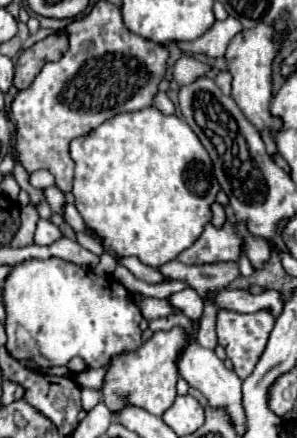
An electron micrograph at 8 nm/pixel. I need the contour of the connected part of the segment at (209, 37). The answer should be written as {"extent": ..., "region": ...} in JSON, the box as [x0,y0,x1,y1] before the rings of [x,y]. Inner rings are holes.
{"extent":[178,18,242,58],"region":[[[228,18],[224,22],[216,22],[204,36],[192,42],[178,42],[178,46],[184,52],[196,52],[196,54],[206,54],[212,58],[222,58],[226,52],[228,42],[242,30],[242,24],[236,18]]]}

